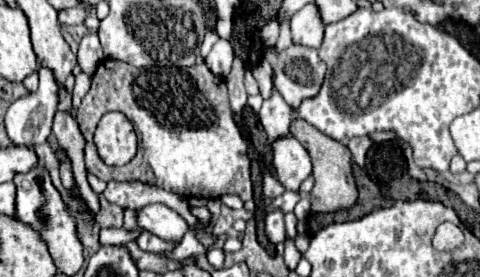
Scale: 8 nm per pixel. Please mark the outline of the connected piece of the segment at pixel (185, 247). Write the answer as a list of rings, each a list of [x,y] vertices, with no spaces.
[[[194,226],[186,236],[184,236],[184,240],[180,240],[180,246],[176,246],[174,250],[170,250],[170,252],[164,252],[164,256],[166,258],[174,258],[174,260],[184,260],[184,258],[188,258],[188,256],[192,256],[192,254],[204,254],[204,246],[196,240],[196,228],[198,226]]]

